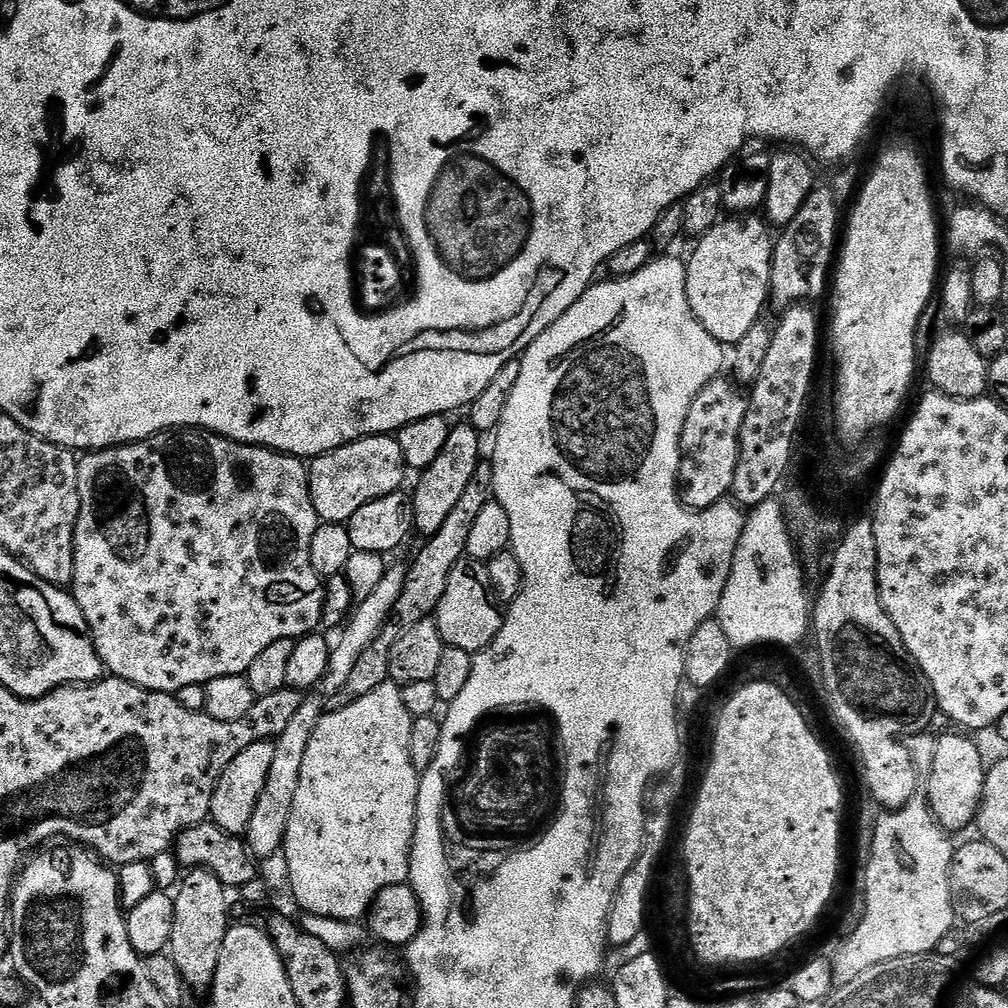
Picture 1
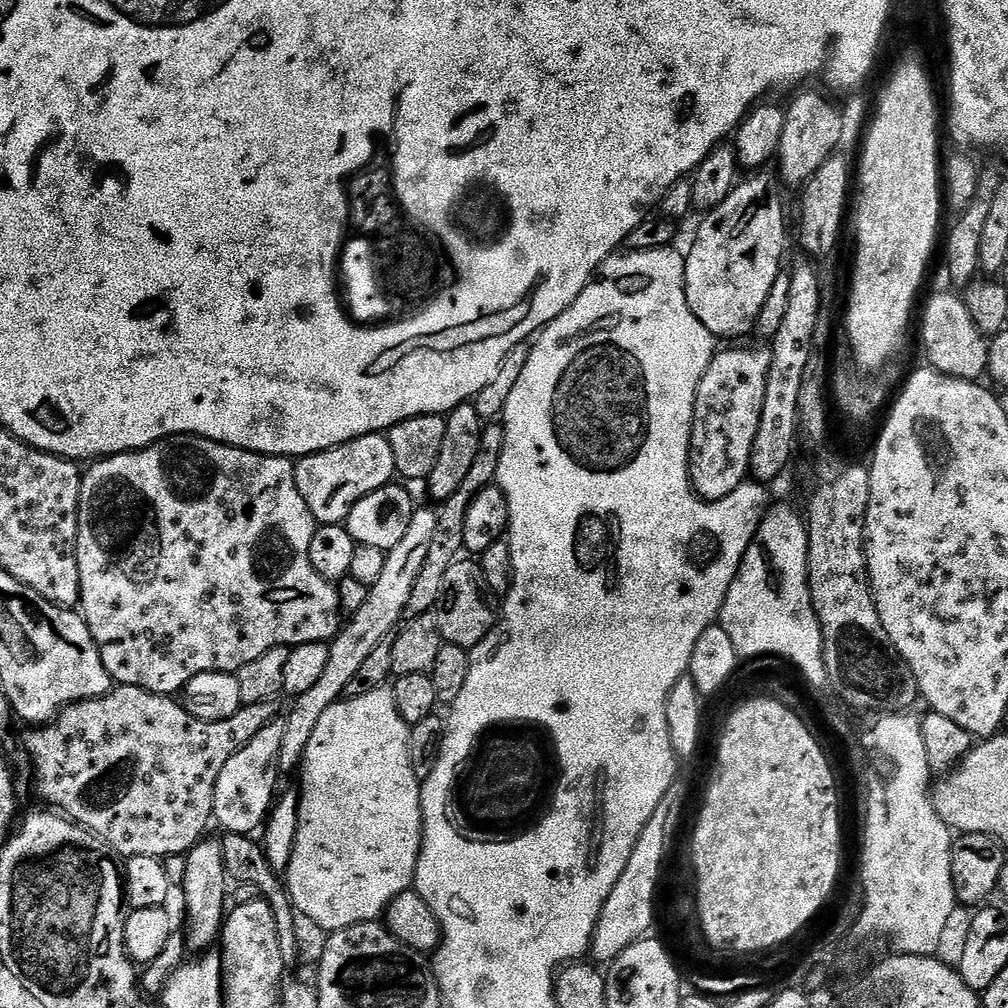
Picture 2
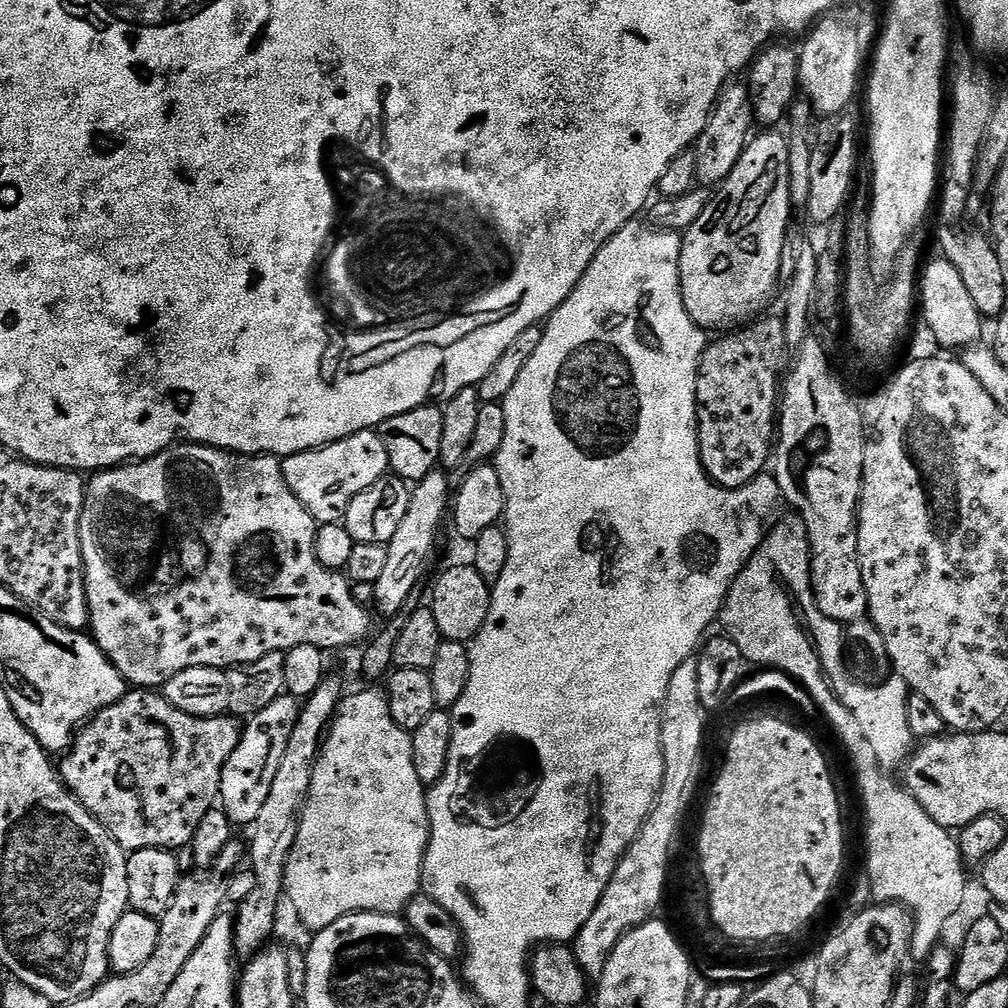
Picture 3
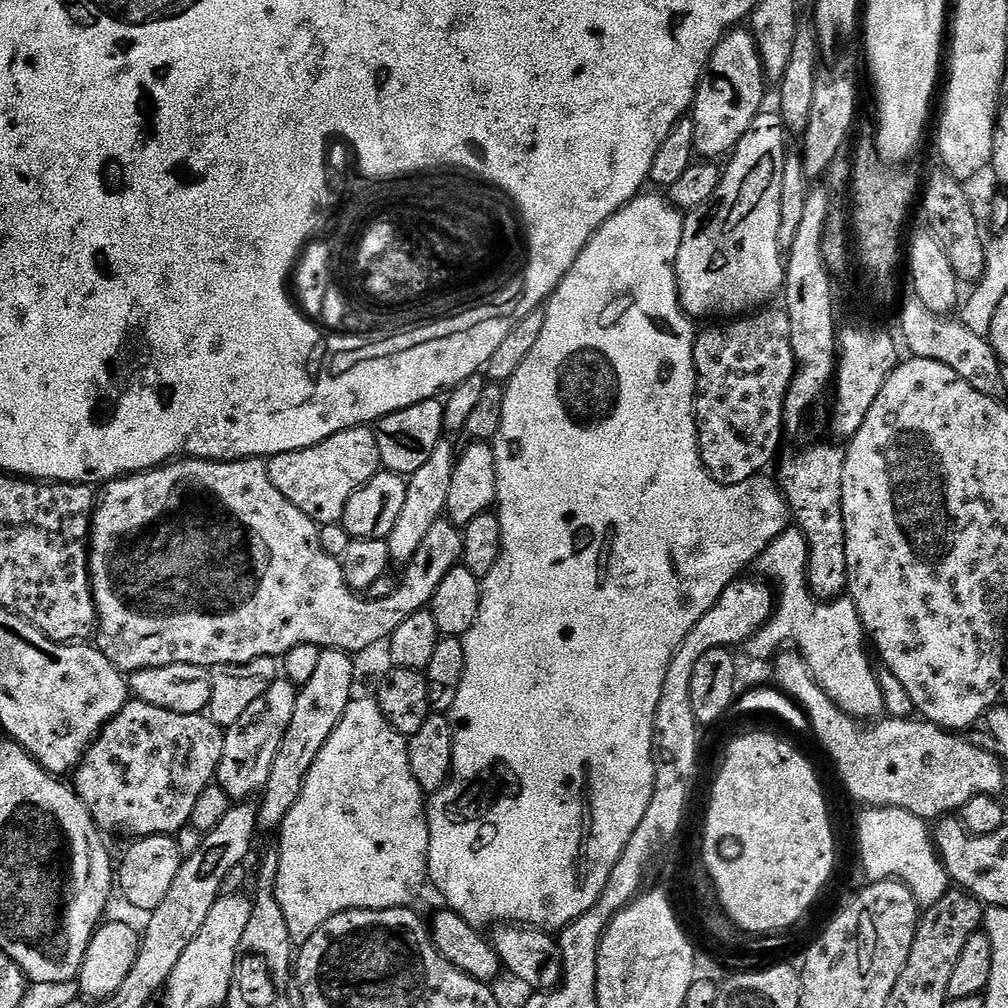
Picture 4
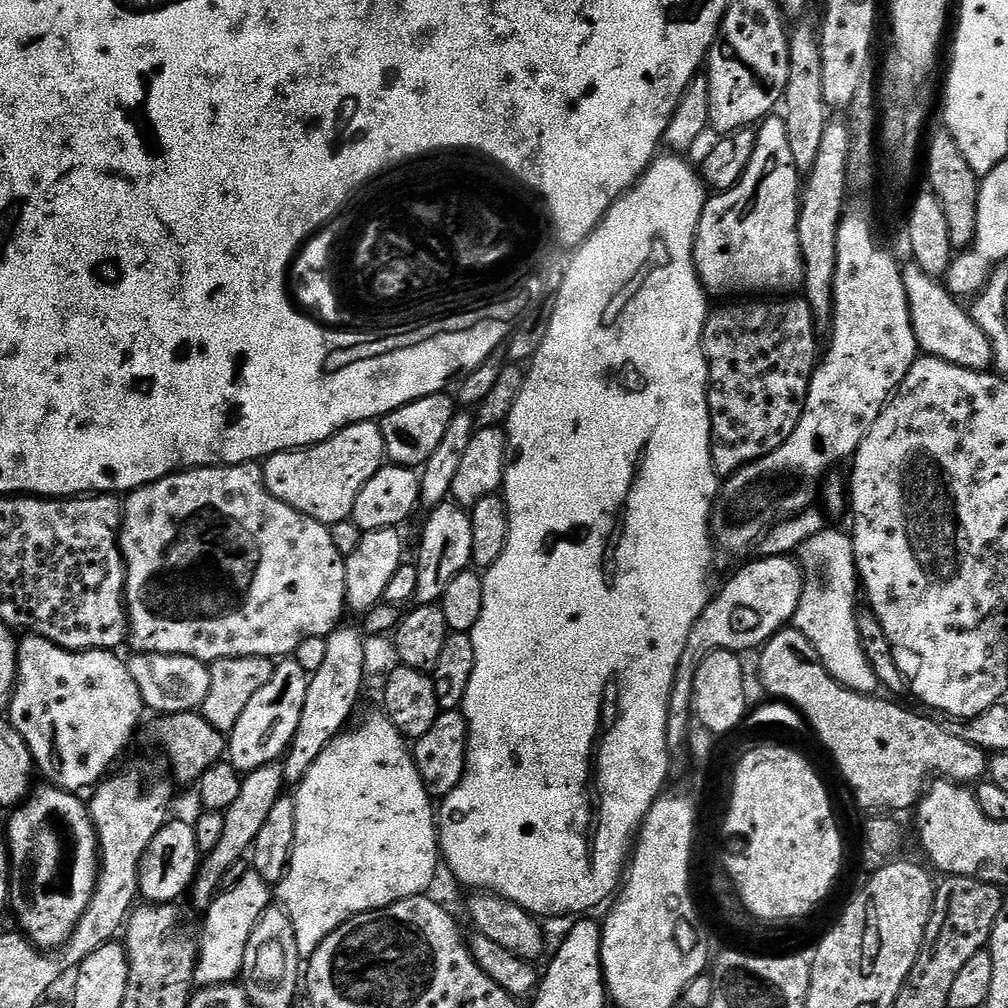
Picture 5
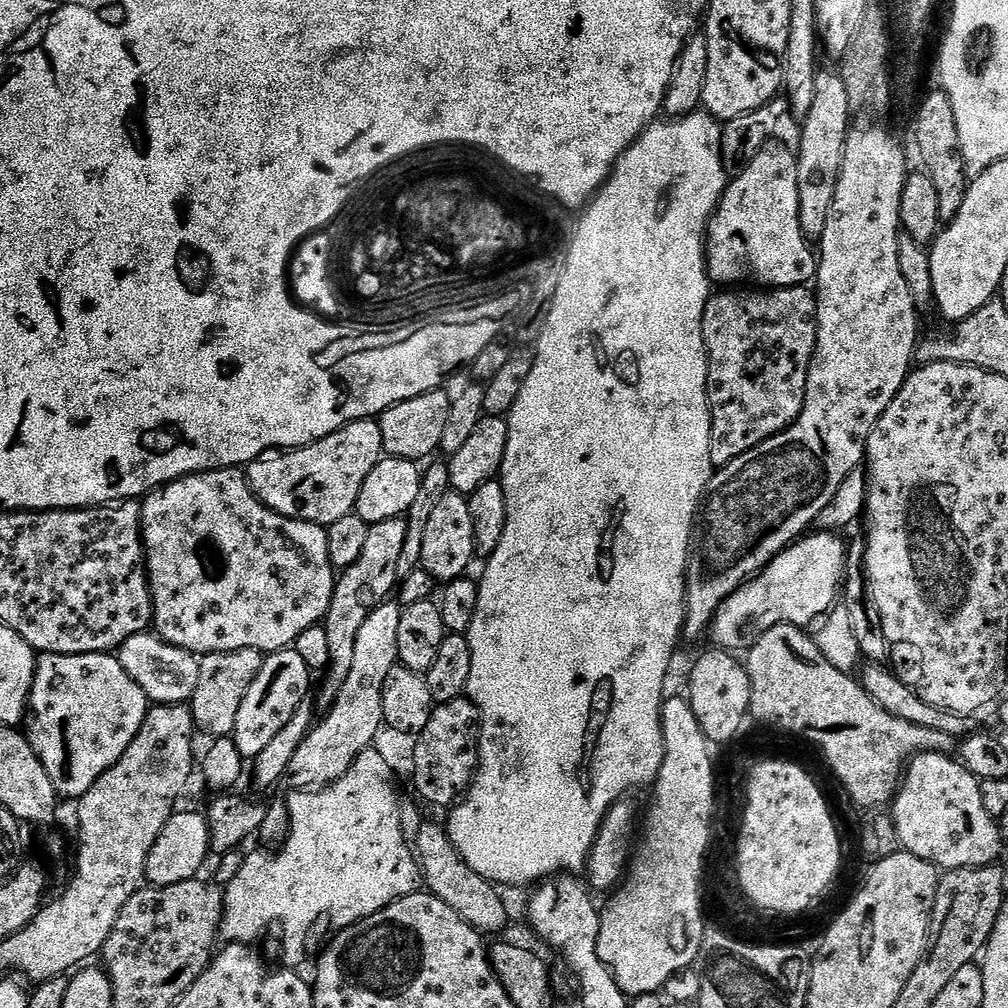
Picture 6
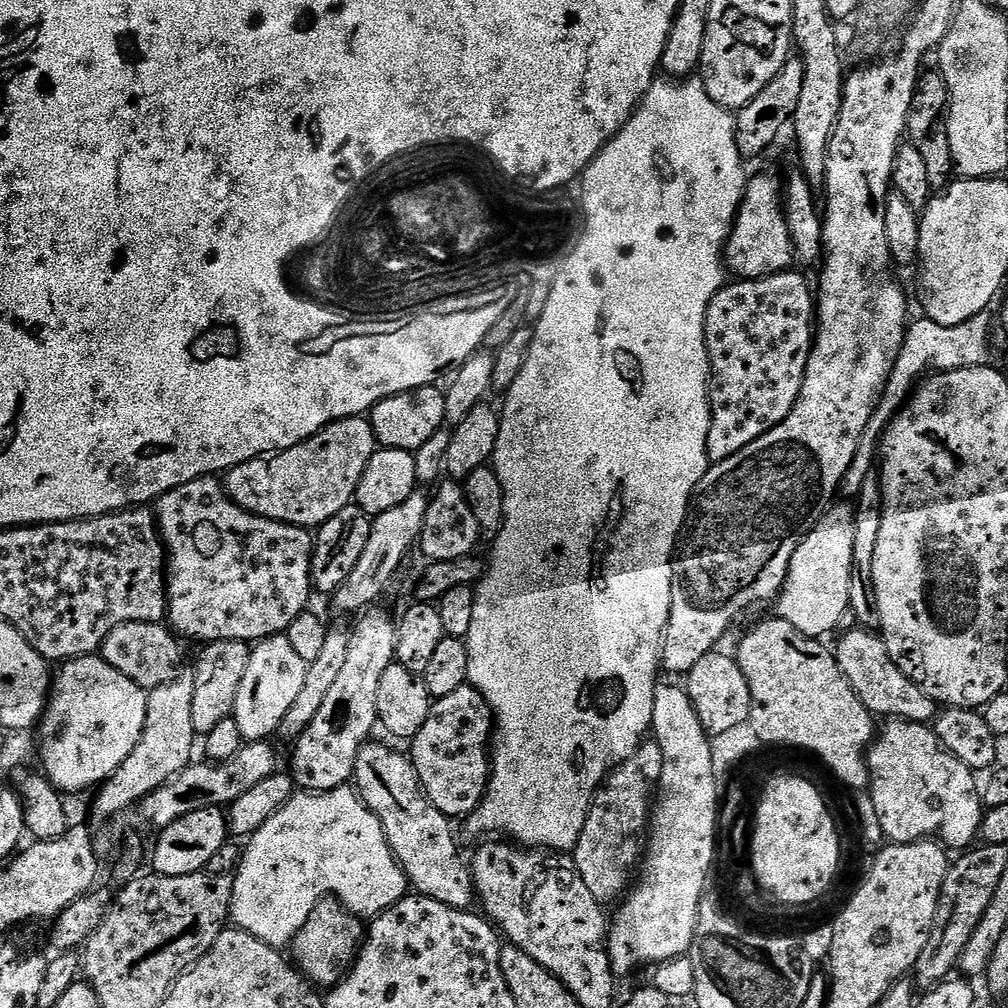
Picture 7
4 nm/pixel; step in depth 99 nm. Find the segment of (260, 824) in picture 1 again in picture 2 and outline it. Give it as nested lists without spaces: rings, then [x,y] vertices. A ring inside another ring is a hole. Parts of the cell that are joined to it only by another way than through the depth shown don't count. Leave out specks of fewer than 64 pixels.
[[[417,507],[413,511],[406,535],[402,537],[402,542],[398,542],[398,546],[389,550],[386,567],[378,577],[378,582],[374,582],[369,587],[366,602],[359,607],[357,613],[347,617],[346,623],[328,644],[330,659],[326,661],[326,671],[322,673],[322,678],[318,678],[316,685],[311,690],[306,690],[306,694],[297,696],[291,701],[292,709],[289,710],[288,717],[283,717],[282,720],[284,733],[280,755],[281,773],[288,774],[292,771],[295,773],[305,763],[306,746],[310,746],[310,738],[318,727],[322,714],[326,714],[326,710],[330,710],[330,706],[334,706],[337,700],[347,693],[350,681],[365,664],[366,658],[370,658],[371,652],[383,640],[389,639],[404,620],[404,611],[410,602],[410,593],[414,591],[414,582],[418,582],[418,573],[426,563],[426,553],[430,550],[430,542],[434,538],[436,527],[438,527],[438,518],[435,507]]]

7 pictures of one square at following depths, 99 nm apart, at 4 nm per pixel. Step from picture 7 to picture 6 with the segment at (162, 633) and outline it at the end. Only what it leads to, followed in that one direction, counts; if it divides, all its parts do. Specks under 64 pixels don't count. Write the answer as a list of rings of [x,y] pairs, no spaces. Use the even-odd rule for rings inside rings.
[[[151,631],[139,632],[134,634],[134,638],[126,638],[118,650],[118,659],[126,674],[138,682],[153,705],[188,704],[194,690],[198,690],[199,659],[193,653],[166,643]]]

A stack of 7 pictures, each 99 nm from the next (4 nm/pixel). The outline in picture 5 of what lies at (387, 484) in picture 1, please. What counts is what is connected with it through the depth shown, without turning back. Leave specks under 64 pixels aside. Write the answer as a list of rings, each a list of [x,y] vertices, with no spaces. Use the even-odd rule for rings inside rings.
[[[364,420],[360,424],[346,426],[320,444],[312,444],[308,448],[297,448],[291,452],[276,452],[263,461],[262,467],[264,481],[271,496],[286,502],[286,506],[294,506],[294,510],[331,526],[351,517],[354,502],[362,486],[366,486],[366,482],[370,482],[370,478],[374,478],[376,471],[385,467],[385,464],[384,439],[379,423]]]

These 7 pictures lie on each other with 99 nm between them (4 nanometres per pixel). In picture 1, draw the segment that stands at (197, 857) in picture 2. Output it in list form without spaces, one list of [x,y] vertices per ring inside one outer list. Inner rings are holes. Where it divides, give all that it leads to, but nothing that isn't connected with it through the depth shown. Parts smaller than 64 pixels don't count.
[[[193,868],[179,881],[174,892],[174,930],[170,934],[170,942],[166,949],[171,956],[174,966],[178,966],[178,974],[183,978],[189,989],[211,989],[214,982],[214,970],[218,970],[218,958],[222,951],[222,942],[226,939],[230,927],[228,920],[228,896],[229,889],[210,870],[205,868]]]

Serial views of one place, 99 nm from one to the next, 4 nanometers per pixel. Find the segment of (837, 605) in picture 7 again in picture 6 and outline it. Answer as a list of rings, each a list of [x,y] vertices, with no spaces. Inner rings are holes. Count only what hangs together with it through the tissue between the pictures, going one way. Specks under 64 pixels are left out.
[[[813,531],[800,537],[782,554],[778,554],[767,566],[752,580],[747,580],[714,614],[710,625],[710,637],[717,649],[733,654],[743,653],[752,647],[754,641],[762,638],[766,630],[783,624],[793,624],[795,628],[807,629],[821,619],[825,614],[832,611],[842,592],[844,582],[844,557],[846,555],[846,544],[835,531]]]

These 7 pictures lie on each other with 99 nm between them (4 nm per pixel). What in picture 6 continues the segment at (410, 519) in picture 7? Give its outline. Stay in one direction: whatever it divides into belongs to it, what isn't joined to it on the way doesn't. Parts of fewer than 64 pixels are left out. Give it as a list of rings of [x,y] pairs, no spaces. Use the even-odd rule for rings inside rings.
[[[404,518],[371,525],[366,534],[366,546],[362,546],[362,554],[358,554],[358,562],[339,573],[330,610],[322,621],[332,659],[326,669],[328,681],[320,692],[320,704],[324,710],[335,705],[336,695],[346,682],[346,676],[350,674],[350,666],[354,663],[354,642],[358,642],[358,630],[362,630],[366,618],[370,618],[374,609],[385,603],[397,587],[398,557],[402,555],[402,546],[406,543],[407,529],[408,521]]]

